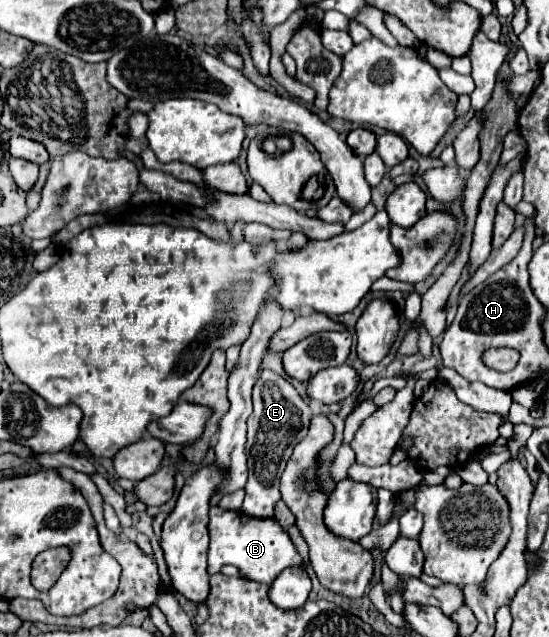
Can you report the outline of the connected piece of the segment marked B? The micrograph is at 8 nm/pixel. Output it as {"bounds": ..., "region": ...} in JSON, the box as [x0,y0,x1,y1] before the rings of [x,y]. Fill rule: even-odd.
{"bounds":[207,506,303,584],"region":[[[213,506],[209,512],[209,560],[207,560],[207,572],[217,574],[221,566],[233,564],[241,570],[243,578],[255,578],[259,582],[271,584],[281,570],[289,566],[301,566],[303,558],[293,546],[289,534],[281,528],[281,524],[275,518],[251,518],[243,512],[235,510],[223,510],[219,506]]]}

